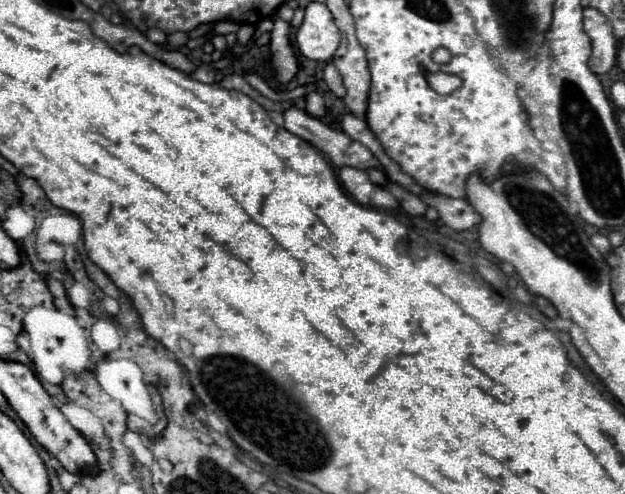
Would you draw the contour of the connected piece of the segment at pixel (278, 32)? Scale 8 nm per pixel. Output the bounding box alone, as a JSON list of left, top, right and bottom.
[270,16,298,82]

